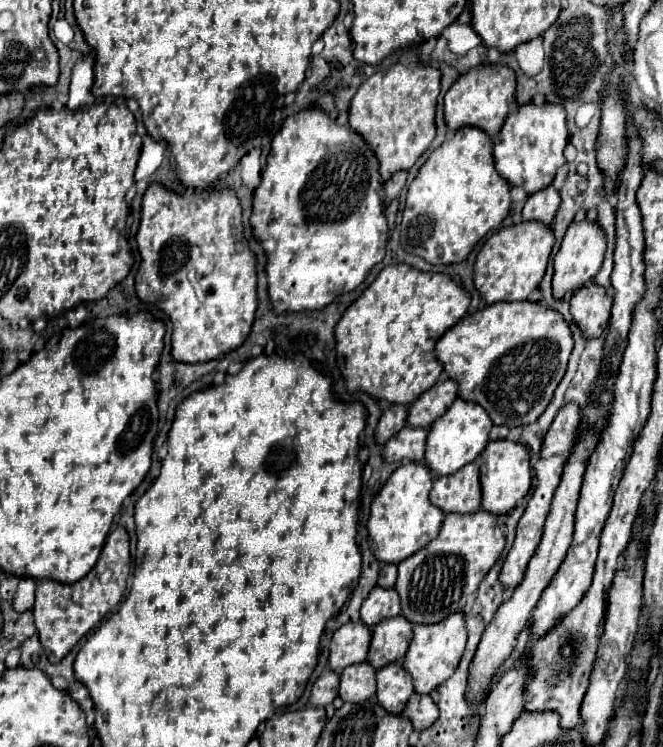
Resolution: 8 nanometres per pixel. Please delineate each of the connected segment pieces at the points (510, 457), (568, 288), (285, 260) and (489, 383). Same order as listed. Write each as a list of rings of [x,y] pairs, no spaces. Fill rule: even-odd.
[[[510,440],[488,442],[480,458],[480,484],[482,484],[482,508],[492,514],[506,514],[516,508],[516,504],[528,494],[530,476],[530,454],[524,444]]]
[[[588,218],[574,220],[566,230],[566,236],[560,244],[558,254],[554,256],[554,278],[552,278],[554,296],[562,298],[564,294],[570,294],[576,288],[584,286],[586,282],[590,282],[602,266],[604,252],[606,252],[606,232],[604,232],[604,228],[596,220],[588,220]]]
[[[310,106],[300,110],[294,116],[288,116],[282,124],[282,128],[278,130],[278,134],[272,140],[272,148],[266,160],[266,168],[262,172],[262,180],[260,186],[254,190],[254,208],[252,208],[252,226],[254,226],[254,236],[262,242],[262,248],[268,256],[268,264],[266,264],[266,274],[268,274],[268,296],[272,302],[272,308],[276,312],[298,312],[298,310],[320,310],[324,306],[328,306],[336,296],[344,294],[344,292],[352,292],[354,288],[358,288],[366,274],[370,272],[370,268],[378,262],[382,262],[384,254],[386,254],[386,244],[388,244],[388,222],[386,222],[386,214],[384,214],[384,204],[382,198],[378,194],[378,186],[380,186],[382,178],[380,178],[380,168],[378,168],[378,158],[374,154],[374,150],[370,148],[370,144],[350,126],[340,126],[336,120],[332,120],[322,108],[318,106]]]
[[[520,300],[520,302],[494,302],[486,308],[466,314],[456,326],[452,326],[436,346],[438,360],[444,372],[458,380],[458,396],[462,400],[472,400],[480,404],[496,426],[526,426],[538,420],[538,416],[550,404],[556,386],[566,374],[568,358],[574,348],[574,338],[564,316],[540,302]]]

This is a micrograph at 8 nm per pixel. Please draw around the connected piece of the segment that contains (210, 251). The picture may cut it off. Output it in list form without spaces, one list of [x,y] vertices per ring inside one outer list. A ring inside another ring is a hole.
[[[150,184],[142,200],[142,220],[138,230],[140,268],[136,274],[136,292],[140,300],[158,304],[172,320],[172,358],[178,362],[208,362],[226,352],[238,348],[252,330],[254,314],[258,308],[258,276],[256,276],[256,254],[244,238],[242,206],[234,188],[226,186],[220,190],[208,190],[206,196],[192,194],[184,196],[168,190],[162,184]],[[196,268],[206,300],[200,302],[194,294],[194,286],[188,280],[188,270]]]

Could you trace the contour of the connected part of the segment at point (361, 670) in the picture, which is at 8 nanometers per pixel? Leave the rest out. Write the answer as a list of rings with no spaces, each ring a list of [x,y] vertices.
[[[368,662],[344,668],[340,676],[340,698],[344,702],[364,702],[376,692],[376,670]]]

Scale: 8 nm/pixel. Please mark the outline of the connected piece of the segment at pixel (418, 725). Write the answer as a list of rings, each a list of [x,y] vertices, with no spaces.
[[[414,692],[410,700],[406,702],[406,708],[402,716],[410,718],[414,724],[414,730],[424,730],[432,726],[432,722],[438,718],[438,706],[434,704],[430,694],[418,694]]]

